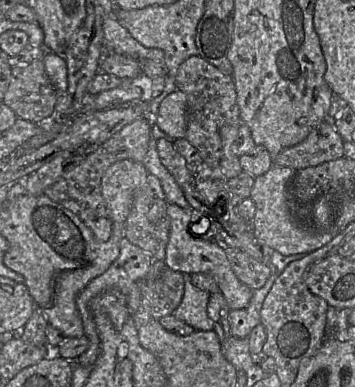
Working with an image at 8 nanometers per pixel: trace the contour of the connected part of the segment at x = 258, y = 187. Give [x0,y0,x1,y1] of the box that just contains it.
[249,165,339,256]

